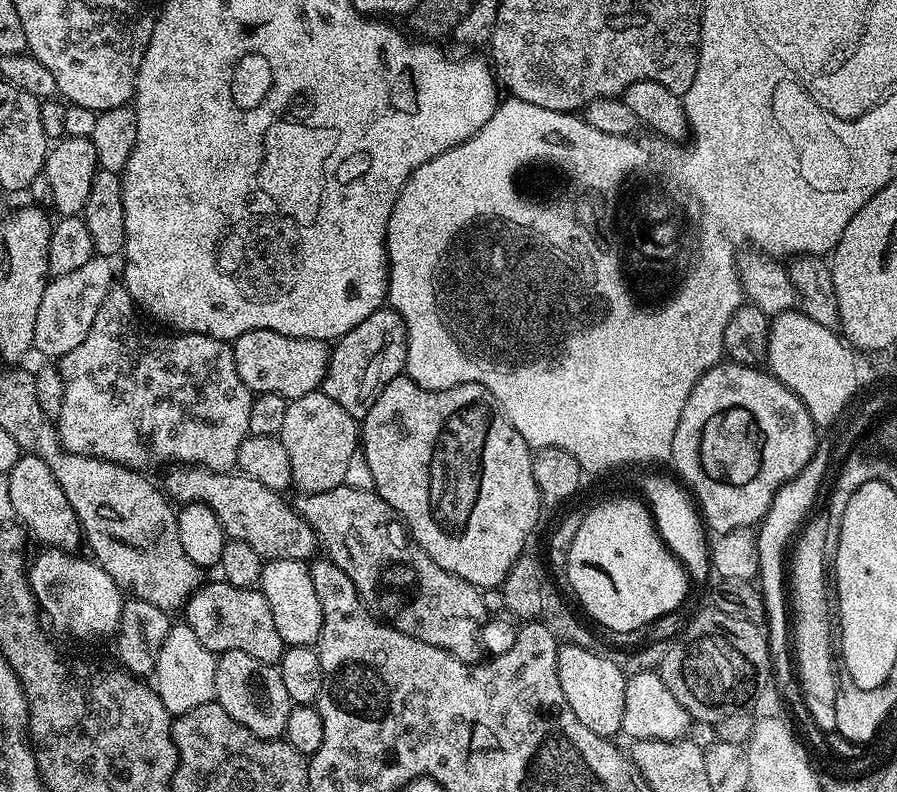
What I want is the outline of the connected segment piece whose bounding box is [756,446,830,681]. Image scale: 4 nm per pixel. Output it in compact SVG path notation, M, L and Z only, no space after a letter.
M824 446L817 447L810 462L806 462L806 466L802 466L802 470L798 470L798 474L790 478L790 482L786 482L776 491L768 513L760 521L759 531L756 532L758 566L762 569L758 587L764 599L768 657L772 660L772 672L777 676L785 676L788 681L794 676L794 660L790 655L790 600L786 595L786 553L804 521L813 511L812 503L820 492L820 483L823 482L828 468L830 469L829 449L824 449Z

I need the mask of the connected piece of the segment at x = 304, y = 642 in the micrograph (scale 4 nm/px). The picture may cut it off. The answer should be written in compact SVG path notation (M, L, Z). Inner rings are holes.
M269 560L262 570L258 585L261 594L270 602L270 614L274 614L274 626L282 634L285 645L307 648L320 639L322 630L322 602L310 582L310 567L303 560Z

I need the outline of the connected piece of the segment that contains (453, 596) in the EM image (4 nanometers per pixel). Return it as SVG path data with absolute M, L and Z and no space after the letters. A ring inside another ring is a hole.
M343 483L334 490L306 492L297 495L294 507L298 515L316 531L317 541L326 551L327 559L333 560L338 570L346 573L346 578L354 582L354 590L360 600L379 619L397 628L402 634L430 642L450 655L469 662L477 659L478 633L486 619L480 597L481 589L470 582L442 570L426 550L416 545L400 515L383 500L375 490L354 490Z

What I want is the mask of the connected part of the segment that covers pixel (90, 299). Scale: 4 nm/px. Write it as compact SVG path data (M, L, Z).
M94 255L79 270L49 279L38 306L38 318L34 321L32 346L37 353L40 351L44 358L59 358L70 354L74 346L82 346L82 338L86 338L90 326L94 326L98 306L102 306L106 294L114 287L112 264L109 257Z

